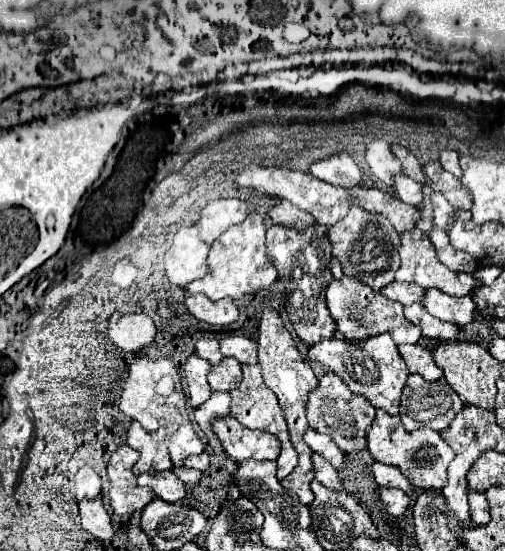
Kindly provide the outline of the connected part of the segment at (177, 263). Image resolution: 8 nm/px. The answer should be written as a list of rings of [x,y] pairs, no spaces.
[[[196,225],[180,229],[172,241],[172,247],[164,255],[168,281],[178,287],[184,287],[186,283],[204,277],[208,273],[208,249],[210,247],[200,241]]]

